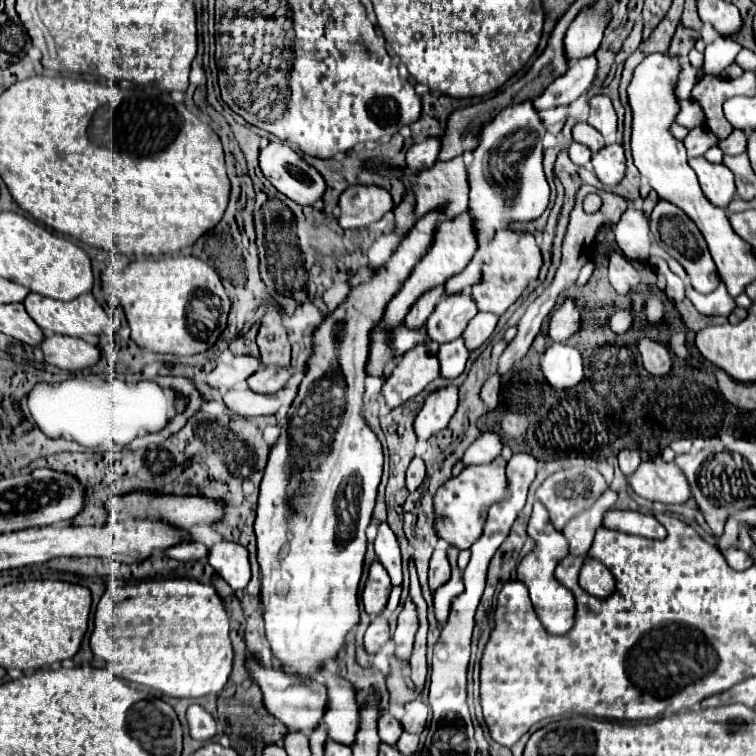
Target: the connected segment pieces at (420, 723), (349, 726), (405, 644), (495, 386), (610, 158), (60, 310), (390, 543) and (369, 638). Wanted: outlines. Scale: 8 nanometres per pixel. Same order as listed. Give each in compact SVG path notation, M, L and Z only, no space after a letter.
M408 701L404 705L404 717L402 717L402 727L408 733L422 733L422 729L426 727L426 719L428 719L428 707L420 701Z
M327 669L320 671L320 675L328 687L328 711L322 719L328 725L328 737L344 745L352 745L360 727L360 705L356 701L356 689L350 681L338 679Z
M408 599L400 617L398 617L398 627L396 627L396 633L394 633L394 655L396 655L396 659L400 659L400 661L410 659L416 631L418 631L416 605Z
M494 373L486 379L482 393L480 393L480 397L482 397L482 401L486 403L488 409L494 409L498 405L498 393L500 393L500 375Z
M608 145L604 151L592 155L592 165L598 181L606 187L614 187L622 181L624 171L626 171L626 159L624 159L624 149L620 145Z
M28 293L22 303L26 307L26 313L36 321L36 325L40 329L48 329L48 331L54 331L60 335L70 335L70 337L100 335L110 325L110 313L106 309L102 309L102 305L94 299L92 293L84 293L78 299L72 299L66 303L42 297L38 293Z
M380 523L378 525L378 535L374 539L374 551L378 561L384 565L384 569L388 571L392 585L400 585L402 583L402 563L400 563L400 547L396 541L396 535L392 533L392 529L388 527L388 523Z
M382 615L374 617L372 623L370 623L370 627L366 629L366 635L364 635L364 647L366 647L366 651L368 651L370 655L378 653L378 649L380 649L382 645L386 645L388 639L390 639L388 621L386 621Z

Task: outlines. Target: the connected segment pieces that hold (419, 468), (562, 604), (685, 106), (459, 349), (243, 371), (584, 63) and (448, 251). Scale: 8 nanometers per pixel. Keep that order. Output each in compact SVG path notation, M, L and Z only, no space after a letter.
M414 457L408 471L406 471L406 487L410 491L416 491L422 481L424 481L424 475L426 475L426 467L424 467L424 461L420 457Z
M540 501L534 503L534 511L532 511L532 517L528 521L528 535L536 541L536 547L518 563L518 569L516 569L518 579L528 587L532 605L534 605L538 617L542 619L542 625L550 633L564 635L572 627L576 607L574 607L572 593L554 579L554 569L556 569L558 561L568 555L568 543L566 543L566 537L554 529L554 525L550 523L548 511Z
M686 87L686 89L688 89L688 95L686 95L686 99L680 99L680 113L678 113L676 123L687 129L703 126L705 124L704 111L702 111L702 107L690 97L692 87Z
M458 337L458 339L450 341L450 343L440 345L438 357L440 357L442 377L446 377L446 379L458 377L464 371L468 355L470 355L470 351L464 347L464 339L462 337Z
M240 355L228 365L218 363L214 367L214 371L206 377L206 381L208 381L210 387L226 391L226 389L230 389L236 383L246 381L258 367L260 367L260 359L254 359L250 355Z
M596 55L578 59L576 63L572 63L572 67L564 75L556 77L538 99L534 99L534 107L538 111L544 111L548 107L568 105L576 101L590 87L596 75L596 69L598 69Z
M468 209L460 215L456 215L454 219L444 219L440 223L440 227L436 229L436 237L432 241L430 251L424 255L424 259L420 259L420 263L414 267L412 275L406 279L404 287L394 295L394 299L386 307L384 327L388 331L388 343L392 343L392 331L396 327L400 327L400 323L404 323L404 317L410 311L412 303L416 303L416 299L420 299L420 295L424 295L424 291L430 291L436 285L444 285L452 275L460 273L470 263L472 255L476 253L476 247L478 247L476 229L474 229L472 215Z

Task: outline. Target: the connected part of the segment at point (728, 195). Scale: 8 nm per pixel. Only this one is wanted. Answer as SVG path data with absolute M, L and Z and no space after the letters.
M704 157L688 159L688 165L698 175L700 187L702 187L704 195L712 203L716 203L718 207L726 207L734 199L734 195L736 195L734 175L732 175L732 171L726 165L710 163Z

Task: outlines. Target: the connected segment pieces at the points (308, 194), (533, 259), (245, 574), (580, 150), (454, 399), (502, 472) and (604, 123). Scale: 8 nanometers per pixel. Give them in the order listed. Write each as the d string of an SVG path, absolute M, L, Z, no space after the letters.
M268 143L260 151L260 169L282 195L298 205L312 205L324 195L322 175L284 143Z
M512 229L496 231L494 239L490 241L490 261L484 263L482 281L470 287L478 311L492 311L496 315L502 315L524 293L524 289L538 279L540 267L542 267L542 253L532 233Z
M220 541L208 549L208 563L234 589L244 589L250 581L248 551L240 543Z
M572 143L570 145L570 159L576 165L588 165L590 163L590 149L580 145L580 143Z
M448 385L448 387L436 389L434 393L430 393L426 397L422 411L418 413L414 421L418 441L422 443L434 433L442 431L448 425L450 417L454 415L456 407L458 407L458 387L456 385Z
M498 455L494 461L484 465L468 465L460 475L448 479L434 497L436 509L436 533L448 545L462 549L472 547L472 543L480 537L484 527L488 507L498 499L508 497L508 477L506 477L506 459Z
M596 95L590 99L588 125L598 129L604 137L612 137L616 133L616 111L606 95Z

